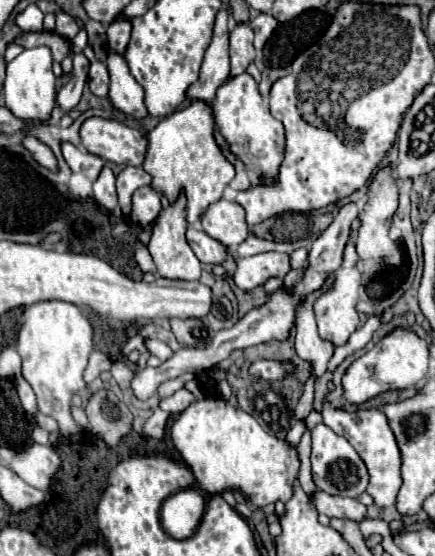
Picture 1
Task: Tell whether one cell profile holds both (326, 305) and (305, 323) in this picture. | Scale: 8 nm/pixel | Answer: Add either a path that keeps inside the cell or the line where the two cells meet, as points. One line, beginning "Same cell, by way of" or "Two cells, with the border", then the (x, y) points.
Two cells, with the border (333, 274), (334, 286), (318, 297), (318, 300), (314, 303), (314, 311), (319, 336), (324, 341), (330, 342), (335, 346)

